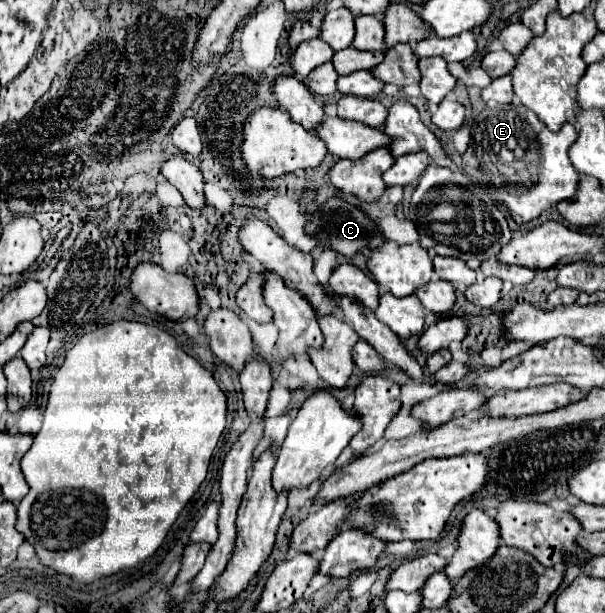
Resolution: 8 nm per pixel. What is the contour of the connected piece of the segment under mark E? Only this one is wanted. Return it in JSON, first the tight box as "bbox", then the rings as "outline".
{"bbox":[461,104,579,224],"outline":[[[505,104],[491,108],[481,122],[471,124],[471,142],[461,156],[463,170],[477,186],[511,186],[517,200],[507,200],[511,218],[517,224],[527,224],[545,212],[553,202],[575,196],[579,176],[569,162],[567,150],[577,140],[577,130],[565,122],[559,132],[551,132],[525,106]]]}

